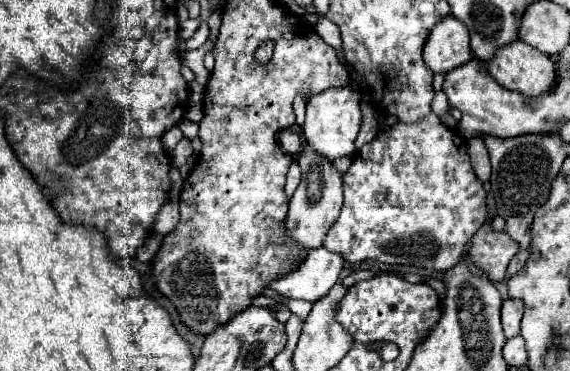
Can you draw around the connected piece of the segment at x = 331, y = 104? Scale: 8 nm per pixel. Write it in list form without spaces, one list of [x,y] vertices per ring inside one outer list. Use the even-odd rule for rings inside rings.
[[[344,86],[342,90],[326,90],[326,94],[318,94],[318,98],[312,98],[306,104],[306,122],[302,126],[306,146],[328,162],[342,156],[352,158],[356,154],[354,140],[360,130],[360,120],[360,92],[352,90],[350,86]]]

